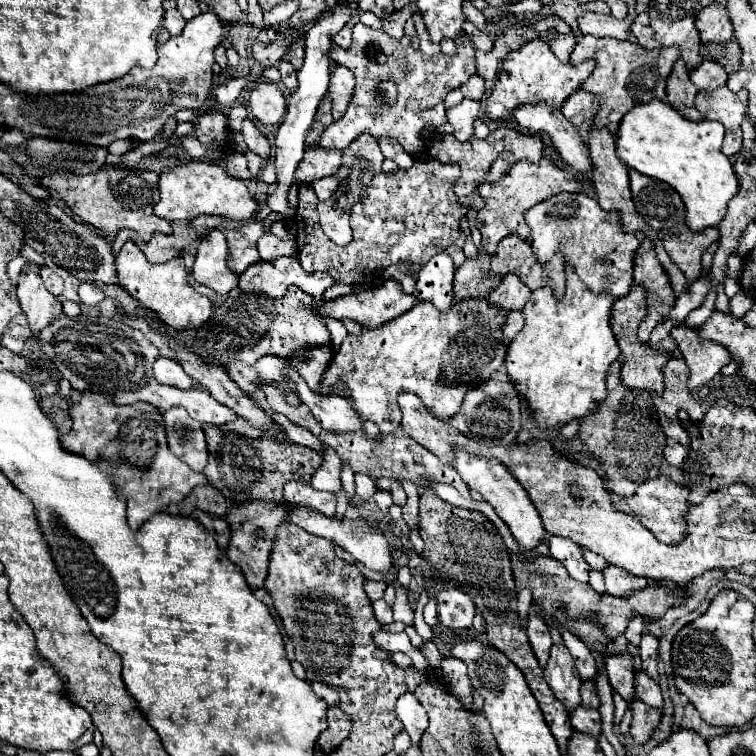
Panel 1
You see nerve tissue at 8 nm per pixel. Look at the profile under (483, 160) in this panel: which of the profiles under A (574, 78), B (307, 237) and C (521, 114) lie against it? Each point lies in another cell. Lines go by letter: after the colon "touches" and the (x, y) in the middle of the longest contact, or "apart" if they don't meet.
A: apart
B: touches (456, 181)
C: apart

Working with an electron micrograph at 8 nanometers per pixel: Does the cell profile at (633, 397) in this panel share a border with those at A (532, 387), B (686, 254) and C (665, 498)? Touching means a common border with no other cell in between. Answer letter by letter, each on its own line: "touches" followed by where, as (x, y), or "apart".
A: touches (606, 388)
B: apart
C: touches (635, 490)

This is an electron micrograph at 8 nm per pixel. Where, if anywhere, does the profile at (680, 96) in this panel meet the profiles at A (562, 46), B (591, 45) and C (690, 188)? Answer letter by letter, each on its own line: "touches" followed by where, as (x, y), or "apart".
A: apart
B: touches (668, 77)
C: touches (680, 112)

